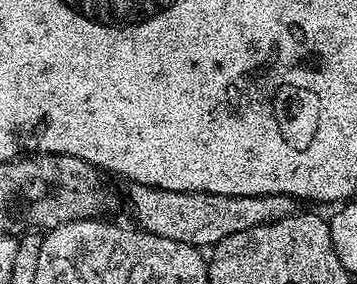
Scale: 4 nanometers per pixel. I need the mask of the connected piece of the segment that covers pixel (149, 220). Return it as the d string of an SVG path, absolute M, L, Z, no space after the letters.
M135 184L128 188L129 209L138 221L134 222L144 232L198 247L218 245L227 235L235 235L235 231L248 231L251 227L287 219L299 209L298 202L287 195L211 195Z

